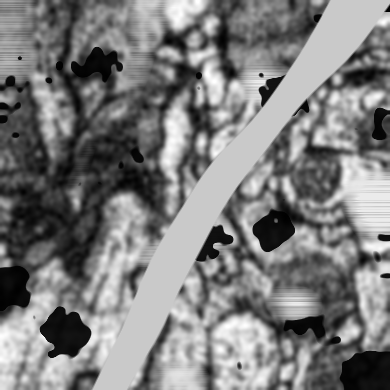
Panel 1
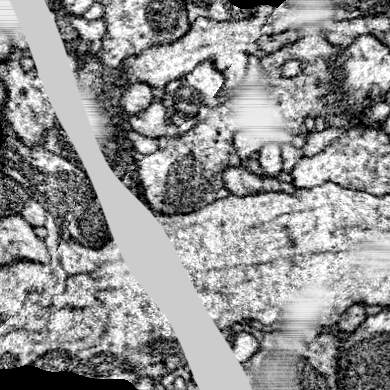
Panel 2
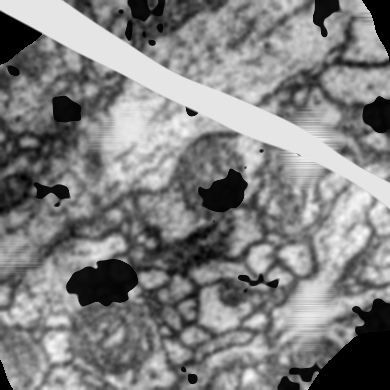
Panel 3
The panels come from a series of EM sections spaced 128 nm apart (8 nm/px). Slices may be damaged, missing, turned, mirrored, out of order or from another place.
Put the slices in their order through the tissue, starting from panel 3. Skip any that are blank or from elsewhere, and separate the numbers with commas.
3, 2, 1

